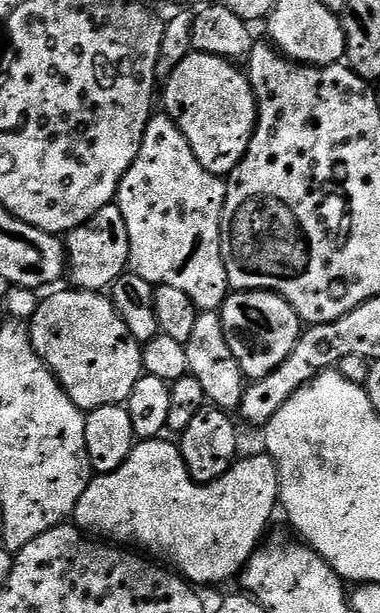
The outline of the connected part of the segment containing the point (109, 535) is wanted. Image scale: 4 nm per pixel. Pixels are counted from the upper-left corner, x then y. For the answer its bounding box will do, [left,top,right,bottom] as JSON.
[73,438,280,585]

